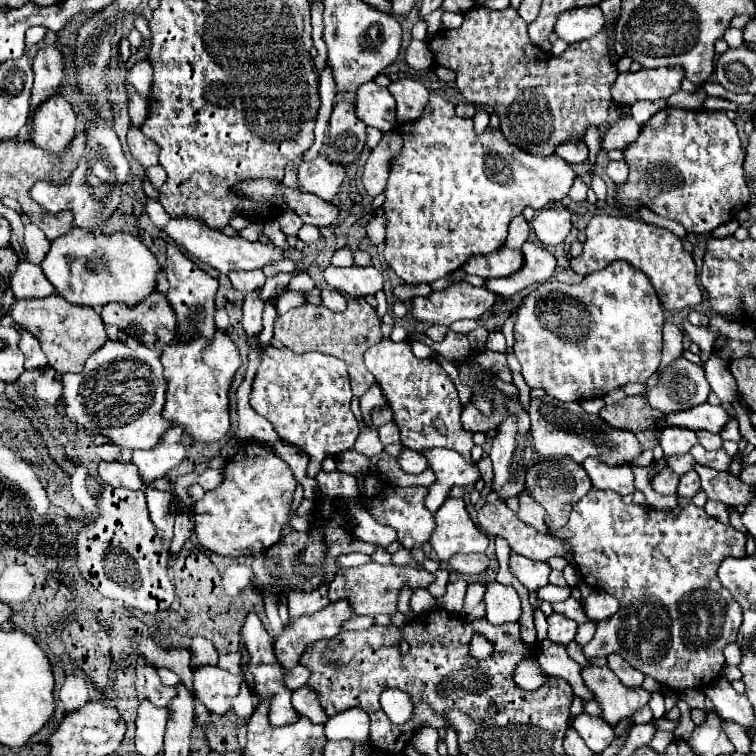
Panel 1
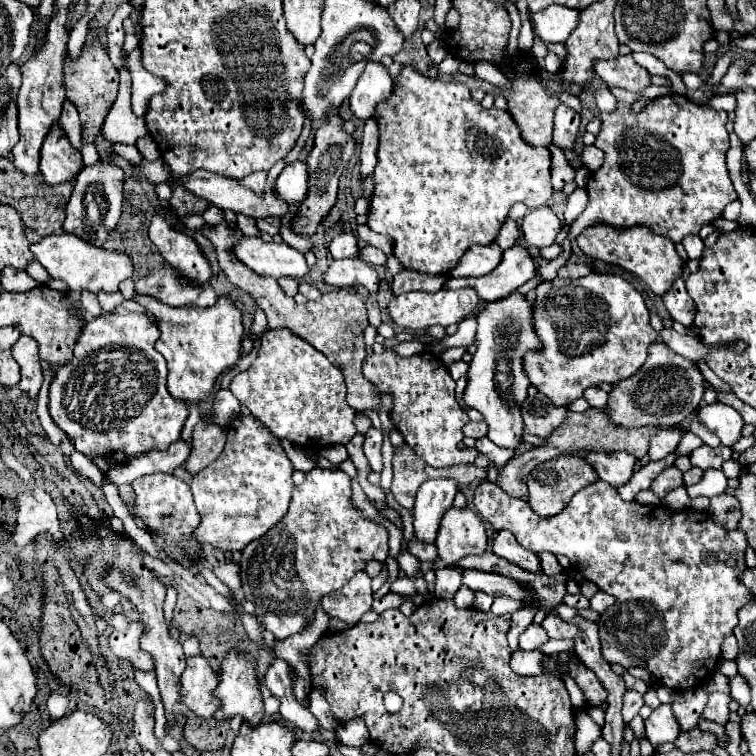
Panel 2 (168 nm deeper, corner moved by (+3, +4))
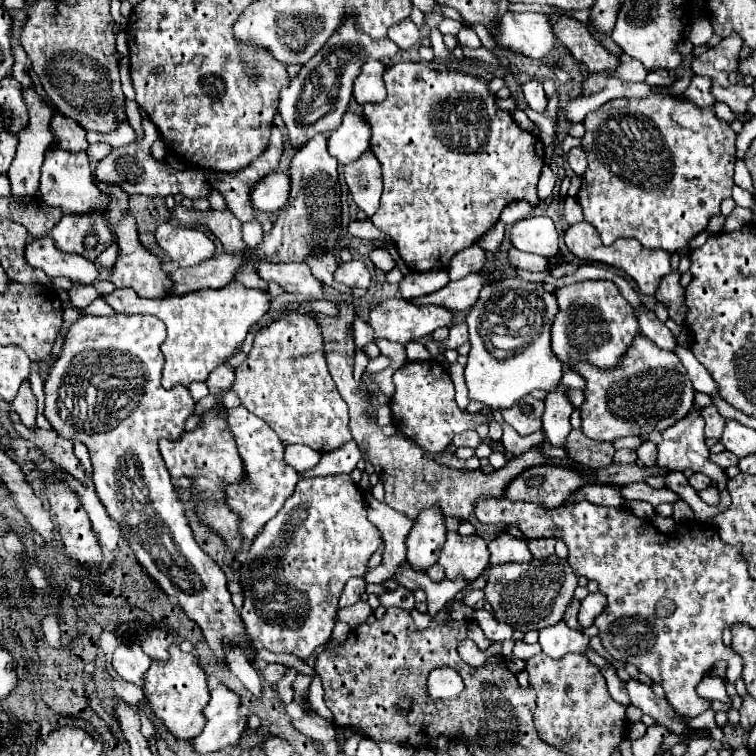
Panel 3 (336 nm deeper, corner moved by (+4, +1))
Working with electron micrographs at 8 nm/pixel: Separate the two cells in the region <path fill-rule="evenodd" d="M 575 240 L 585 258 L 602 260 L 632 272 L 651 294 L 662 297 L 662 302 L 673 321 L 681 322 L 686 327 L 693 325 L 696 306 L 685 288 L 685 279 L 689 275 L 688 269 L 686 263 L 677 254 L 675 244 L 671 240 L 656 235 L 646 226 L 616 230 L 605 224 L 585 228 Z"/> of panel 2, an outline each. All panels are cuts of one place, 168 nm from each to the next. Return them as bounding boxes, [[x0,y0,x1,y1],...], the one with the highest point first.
[[575,224,684,297],[662,263,696,327]]

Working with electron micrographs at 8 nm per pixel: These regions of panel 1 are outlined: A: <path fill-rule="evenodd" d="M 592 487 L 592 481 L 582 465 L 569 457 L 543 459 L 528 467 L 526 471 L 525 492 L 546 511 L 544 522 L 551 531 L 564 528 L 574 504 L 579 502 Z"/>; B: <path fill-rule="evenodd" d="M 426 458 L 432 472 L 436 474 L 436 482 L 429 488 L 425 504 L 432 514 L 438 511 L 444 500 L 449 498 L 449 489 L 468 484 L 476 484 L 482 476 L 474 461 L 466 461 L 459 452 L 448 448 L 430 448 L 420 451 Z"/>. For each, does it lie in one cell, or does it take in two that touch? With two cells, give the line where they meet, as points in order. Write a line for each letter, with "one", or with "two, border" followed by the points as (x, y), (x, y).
A: one
B: one

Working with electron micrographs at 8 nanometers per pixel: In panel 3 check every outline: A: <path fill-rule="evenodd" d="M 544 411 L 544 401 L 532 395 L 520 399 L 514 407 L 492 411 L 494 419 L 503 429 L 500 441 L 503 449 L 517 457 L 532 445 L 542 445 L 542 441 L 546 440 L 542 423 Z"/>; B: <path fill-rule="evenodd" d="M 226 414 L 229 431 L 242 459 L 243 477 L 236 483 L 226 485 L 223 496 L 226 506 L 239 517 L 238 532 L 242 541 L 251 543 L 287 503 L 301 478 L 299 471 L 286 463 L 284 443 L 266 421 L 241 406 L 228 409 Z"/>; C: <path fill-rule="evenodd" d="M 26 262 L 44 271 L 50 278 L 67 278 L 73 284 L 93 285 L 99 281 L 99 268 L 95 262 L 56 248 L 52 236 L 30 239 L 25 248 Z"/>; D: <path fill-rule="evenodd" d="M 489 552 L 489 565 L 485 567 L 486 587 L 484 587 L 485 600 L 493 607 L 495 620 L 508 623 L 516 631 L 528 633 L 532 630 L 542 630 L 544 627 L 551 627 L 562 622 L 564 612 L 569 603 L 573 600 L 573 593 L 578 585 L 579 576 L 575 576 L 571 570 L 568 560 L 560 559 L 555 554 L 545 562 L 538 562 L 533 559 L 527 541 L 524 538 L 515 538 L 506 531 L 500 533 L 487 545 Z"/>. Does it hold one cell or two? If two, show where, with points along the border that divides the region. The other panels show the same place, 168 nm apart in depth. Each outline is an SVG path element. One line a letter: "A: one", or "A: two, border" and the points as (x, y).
A: two, border (501, 411), (502, 418), (523, 436), (536, 430), (542, 430)
B: one
C: one
D: two, border (533, 559), (529, 562), (489, 564)

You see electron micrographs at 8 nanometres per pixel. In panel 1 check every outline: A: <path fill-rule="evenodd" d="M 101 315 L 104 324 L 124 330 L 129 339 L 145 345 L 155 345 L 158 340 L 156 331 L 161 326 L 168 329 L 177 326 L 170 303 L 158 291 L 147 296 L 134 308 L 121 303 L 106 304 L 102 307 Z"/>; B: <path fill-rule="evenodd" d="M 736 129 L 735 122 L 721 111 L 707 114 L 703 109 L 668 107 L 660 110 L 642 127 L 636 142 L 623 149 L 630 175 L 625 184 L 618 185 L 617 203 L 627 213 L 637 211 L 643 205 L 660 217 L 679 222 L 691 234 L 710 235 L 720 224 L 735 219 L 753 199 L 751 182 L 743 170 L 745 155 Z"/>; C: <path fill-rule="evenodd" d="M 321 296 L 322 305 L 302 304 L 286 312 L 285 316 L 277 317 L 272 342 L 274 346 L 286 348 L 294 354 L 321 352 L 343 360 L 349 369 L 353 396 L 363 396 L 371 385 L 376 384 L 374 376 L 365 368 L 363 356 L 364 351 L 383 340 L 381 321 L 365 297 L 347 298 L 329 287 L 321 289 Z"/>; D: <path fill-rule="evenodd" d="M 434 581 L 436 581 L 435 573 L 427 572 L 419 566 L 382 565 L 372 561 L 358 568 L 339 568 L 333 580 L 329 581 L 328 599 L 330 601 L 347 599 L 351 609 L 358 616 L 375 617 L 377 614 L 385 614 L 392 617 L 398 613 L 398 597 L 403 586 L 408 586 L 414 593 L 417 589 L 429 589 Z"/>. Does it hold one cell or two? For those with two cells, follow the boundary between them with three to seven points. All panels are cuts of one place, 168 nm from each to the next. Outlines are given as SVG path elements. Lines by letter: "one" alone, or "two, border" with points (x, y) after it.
A: one
B: one
C: two, border (348, 298), (345, 308), (339, 312), (322, 305)
D: one

